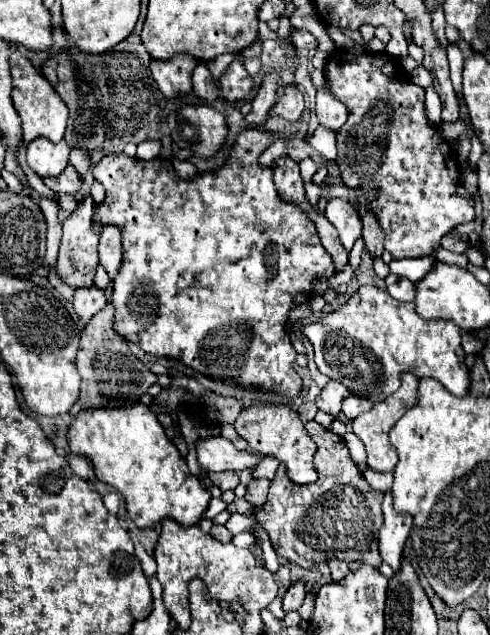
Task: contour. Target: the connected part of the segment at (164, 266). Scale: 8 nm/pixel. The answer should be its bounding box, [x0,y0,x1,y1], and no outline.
[94,129,334,397]

